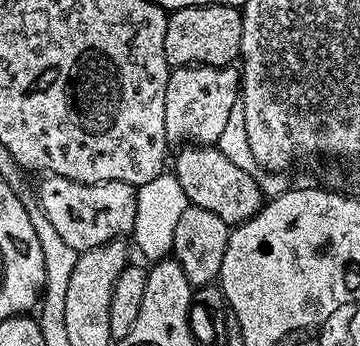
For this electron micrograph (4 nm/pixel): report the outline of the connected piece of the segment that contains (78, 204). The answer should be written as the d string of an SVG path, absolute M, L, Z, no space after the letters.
M51 175L43 180L38 188L38 200L46 219L54 223L54 231L62 235L62 243L83 251L107 241L127 238L131 234L136 214L136 189L133 186L121 181L87 185Z

